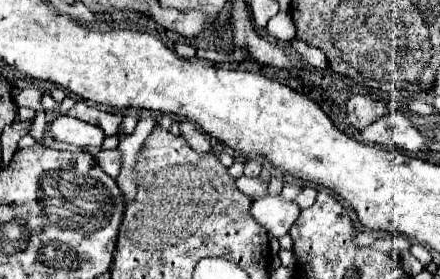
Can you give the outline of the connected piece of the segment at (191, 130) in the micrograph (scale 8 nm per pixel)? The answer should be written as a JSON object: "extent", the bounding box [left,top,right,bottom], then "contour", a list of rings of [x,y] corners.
{"extent":[179,121,211,151],"contour":[[[181,121],[179,123],[179,129],[181,129],[181,135],[185,137],[185,141],[195,149],[195,151],[209,151],[211,145],[209,145],[209,135],[199,131],[195,127],[195,123],[191,121]]]}

